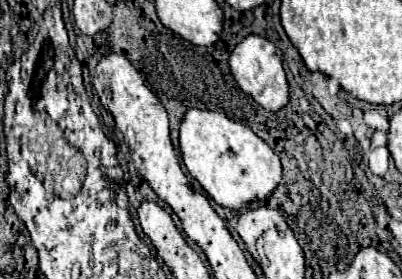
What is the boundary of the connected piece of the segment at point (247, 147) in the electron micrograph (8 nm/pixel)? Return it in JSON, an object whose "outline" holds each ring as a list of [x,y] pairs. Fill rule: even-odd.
{"outline":[[[190,108],[180,122],[180,152],[190,176],[198,180],[198,184],[206,190],[206,194],[222,208],[238,210],[248,202],[270,196],[282,176],[280,158],[270,150],[270,146],[262,138],[258,138],[248,126],[230,120],[226,118],[226,114],[220,114],[220,112]]]}

